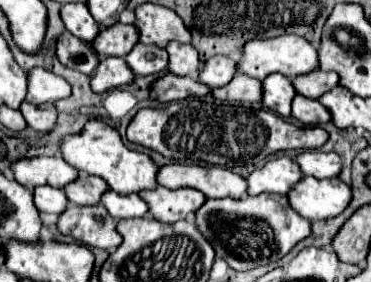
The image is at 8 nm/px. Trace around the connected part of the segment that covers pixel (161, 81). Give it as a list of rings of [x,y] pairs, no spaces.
[[[166,73],[150,85],[150,93],[156,95],[156,101],[168,103],[176,99],[186,99],[186,97],[204,97],[210,93],[210,89],[196,79]]]

